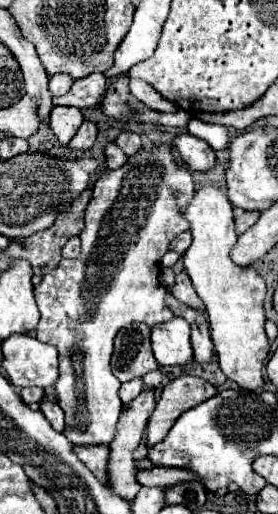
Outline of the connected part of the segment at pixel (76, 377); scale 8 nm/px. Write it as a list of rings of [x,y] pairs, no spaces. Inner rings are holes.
[[[170,145],[152,149],[140,149],[126,165],[114,171],[106,171],[94,183],[92,201],[84,213],[84,229],[80,233],[82,253],[78,259],[60,259],[58,267],[42,277],[42,283],[34,289],[36,303],[42,313],[36,327],[38,341],[56,345],[60,351],[60,379],[54,385],[58,405],[66,415],[64,435],[72,445],[110,445],[116,437],[116,423],[122,413],[122,401],[118,397],[120,381],[112,375],[110,357],[116,333],[130,323],[158,325],[174,319],[172,309],[166,305],[166,287],[158,287],[160,257],[168,251],[168,243],[190,225],[182,217],[184,205],[192,199],[194,181],[188,169],[176,165],[170,155]]]

